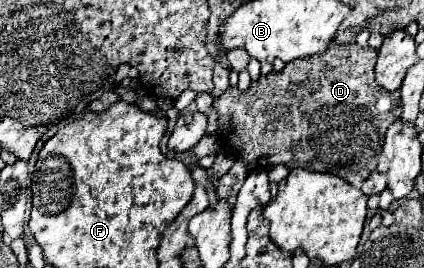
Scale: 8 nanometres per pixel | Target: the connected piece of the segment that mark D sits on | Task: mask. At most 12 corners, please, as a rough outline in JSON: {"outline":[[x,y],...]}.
{"outline":[[331,42],[213,100],[247,170],[361,188],[401,92]]}

